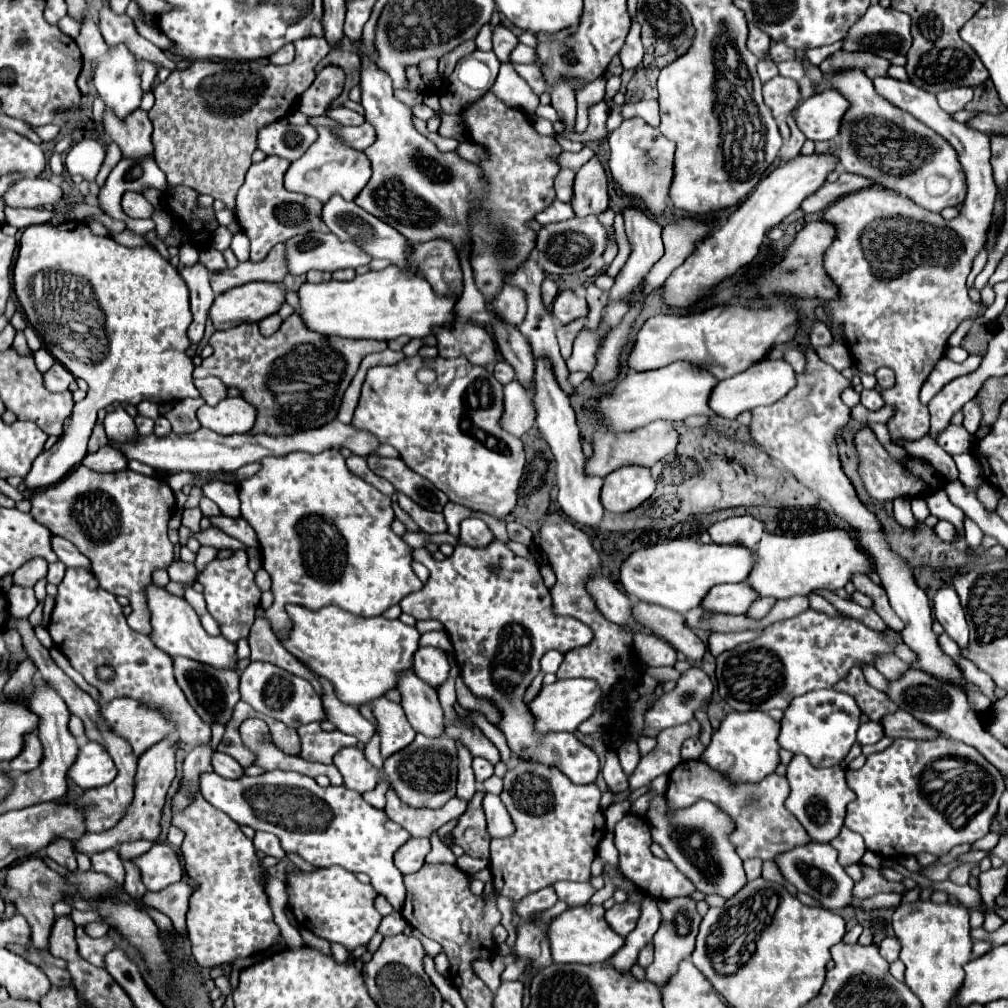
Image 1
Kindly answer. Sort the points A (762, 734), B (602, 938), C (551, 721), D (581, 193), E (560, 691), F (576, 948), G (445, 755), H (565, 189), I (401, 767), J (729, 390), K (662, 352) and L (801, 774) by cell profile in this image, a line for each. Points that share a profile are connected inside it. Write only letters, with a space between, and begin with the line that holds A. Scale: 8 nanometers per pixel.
A
B F
C E
D
G I
H
J
K
L

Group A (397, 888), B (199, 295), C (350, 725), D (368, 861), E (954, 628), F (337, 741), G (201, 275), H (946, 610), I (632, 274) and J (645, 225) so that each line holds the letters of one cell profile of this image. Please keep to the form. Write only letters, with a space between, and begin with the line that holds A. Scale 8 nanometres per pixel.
A D
B G
C
E H
F
I J

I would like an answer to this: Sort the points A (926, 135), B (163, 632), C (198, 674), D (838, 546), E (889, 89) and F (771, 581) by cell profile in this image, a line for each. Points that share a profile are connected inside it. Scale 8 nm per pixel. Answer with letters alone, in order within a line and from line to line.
A
B
C
D F
E

